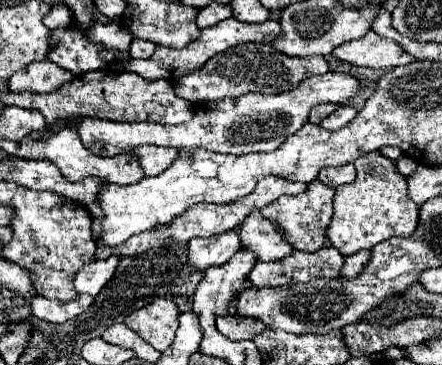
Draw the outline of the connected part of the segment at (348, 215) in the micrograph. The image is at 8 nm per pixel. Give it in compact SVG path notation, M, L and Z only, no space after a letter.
M369 152L355 162L357 178L351 184L335 188L333 196L333 218L327 228L327 242L343 256L351 256L363 248L373 248L375 244L393 236L411 236L419 206L407 196L407 180L399 176L395 162L385 158L381 152Z

